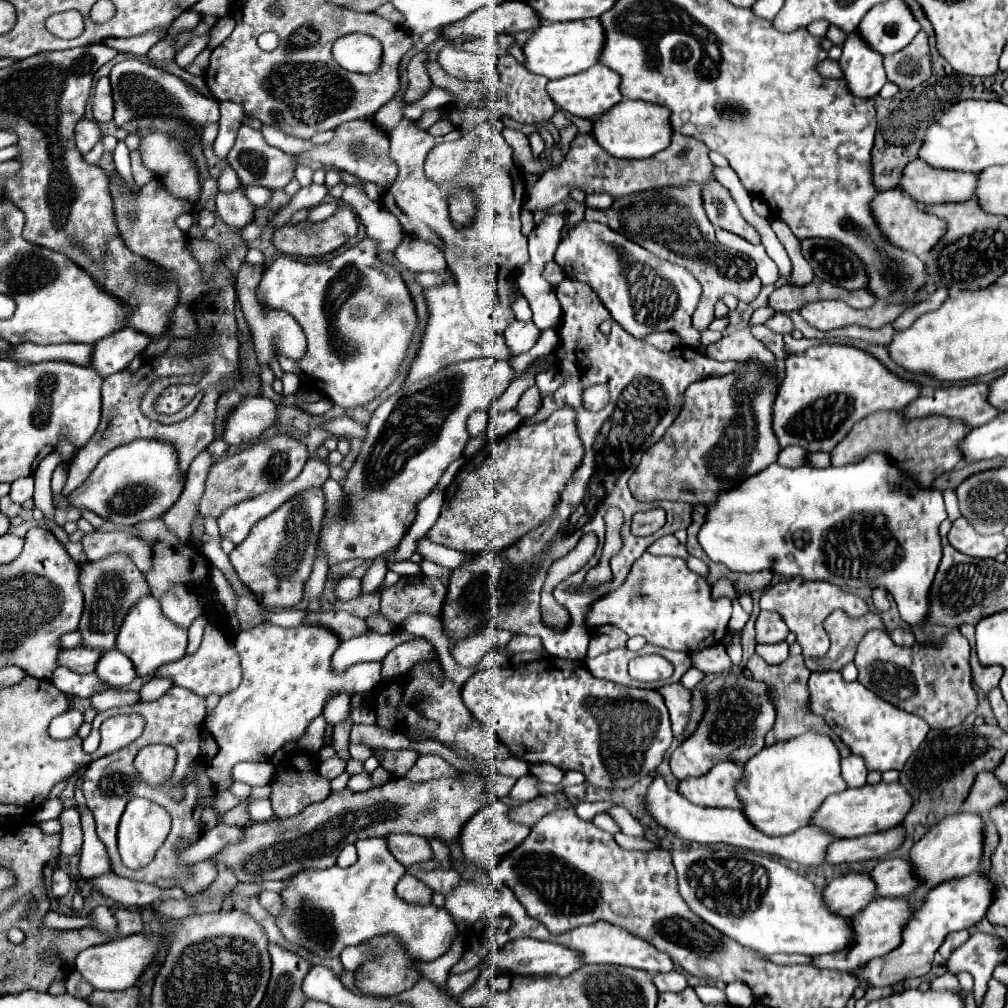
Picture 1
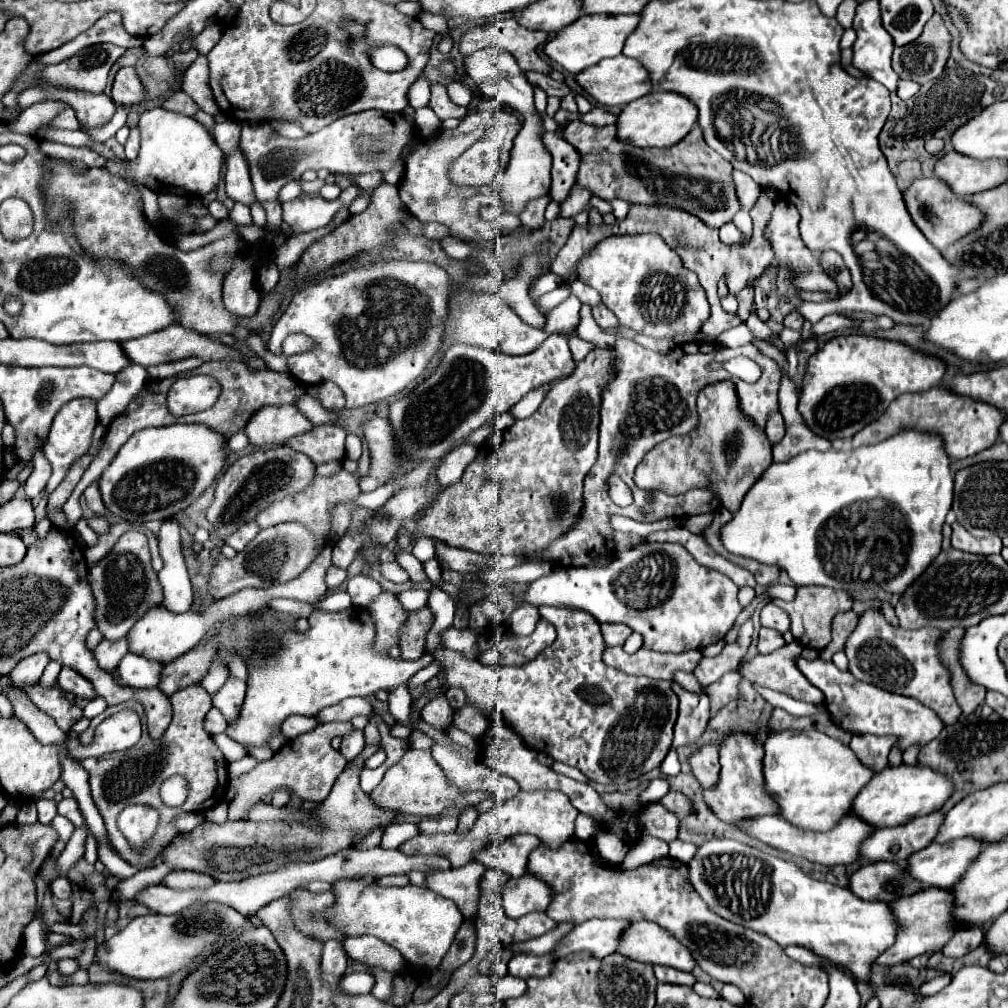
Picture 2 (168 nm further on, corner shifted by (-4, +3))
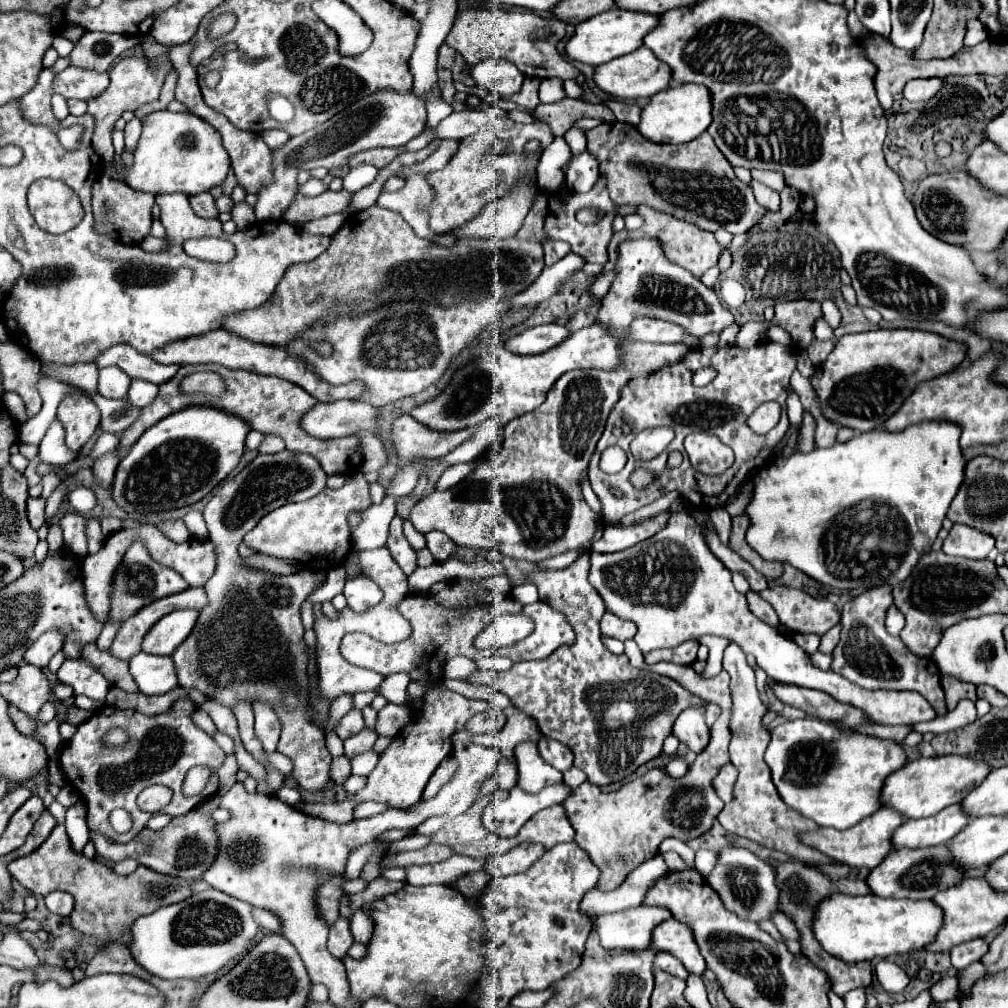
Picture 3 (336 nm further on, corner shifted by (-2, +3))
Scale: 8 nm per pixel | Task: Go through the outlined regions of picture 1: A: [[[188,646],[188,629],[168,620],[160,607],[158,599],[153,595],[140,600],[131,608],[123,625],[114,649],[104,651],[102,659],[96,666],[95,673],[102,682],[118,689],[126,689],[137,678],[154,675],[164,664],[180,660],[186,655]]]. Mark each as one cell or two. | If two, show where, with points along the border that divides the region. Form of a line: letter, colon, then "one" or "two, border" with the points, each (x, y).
A: two, border (114, 648), (118, 649), (134, 665), (138, 675)

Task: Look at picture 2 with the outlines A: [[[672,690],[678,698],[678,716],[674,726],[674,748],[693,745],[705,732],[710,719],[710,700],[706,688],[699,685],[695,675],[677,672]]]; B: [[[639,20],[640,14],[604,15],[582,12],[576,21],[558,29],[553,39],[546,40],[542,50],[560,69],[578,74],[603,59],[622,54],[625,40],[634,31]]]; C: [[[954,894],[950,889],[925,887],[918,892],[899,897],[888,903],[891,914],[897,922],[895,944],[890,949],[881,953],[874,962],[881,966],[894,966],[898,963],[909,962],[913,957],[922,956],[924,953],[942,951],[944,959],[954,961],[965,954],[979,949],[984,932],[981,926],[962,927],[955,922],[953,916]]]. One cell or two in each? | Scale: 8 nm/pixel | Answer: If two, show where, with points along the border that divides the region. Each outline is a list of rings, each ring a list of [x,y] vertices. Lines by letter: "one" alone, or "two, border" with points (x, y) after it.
A: two, border (674, 682), (676, 681), (683, 688), (689, 690), (705, 692)
B: one
C: two, border (963, 927), (941, 948), (942, 950)

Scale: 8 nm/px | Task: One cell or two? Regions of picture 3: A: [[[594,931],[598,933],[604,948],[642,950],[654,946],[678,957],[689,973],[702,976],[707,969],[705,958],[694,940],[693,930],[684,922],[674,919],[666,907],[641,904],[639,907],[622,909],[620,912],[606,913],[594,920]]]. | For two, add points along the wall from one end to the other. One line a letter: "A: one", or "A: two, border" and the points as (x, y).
A: two, border (672, 918), (666, 918), (652, 931), (652, 945)

